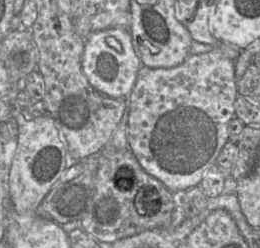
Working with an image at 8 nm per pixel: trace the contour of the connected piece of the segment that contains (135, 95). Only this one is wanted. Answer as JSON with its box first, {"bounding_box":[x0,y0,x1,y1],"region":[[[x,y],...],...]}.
{"bounding_box":[128,46,237,192],"region":[[[217,46],[209,52],[189,54],[180,65],[173,68],[142,65],[128,96],[128,147],[141,167],[171,192],[199,187],[205,172],[216,164],[218,155],[229,140],[228,125],[236,117],[234,103],[237,97],[234,61]]]}

